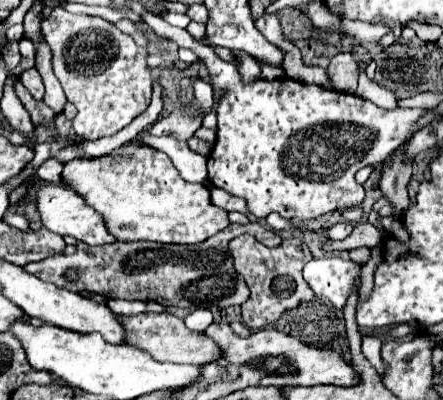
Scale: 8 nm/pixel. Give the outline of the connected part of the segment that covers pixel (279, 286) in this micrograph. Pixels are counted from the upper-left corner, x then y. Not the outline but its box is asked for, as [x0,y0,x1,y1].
[230,234,314,330]

